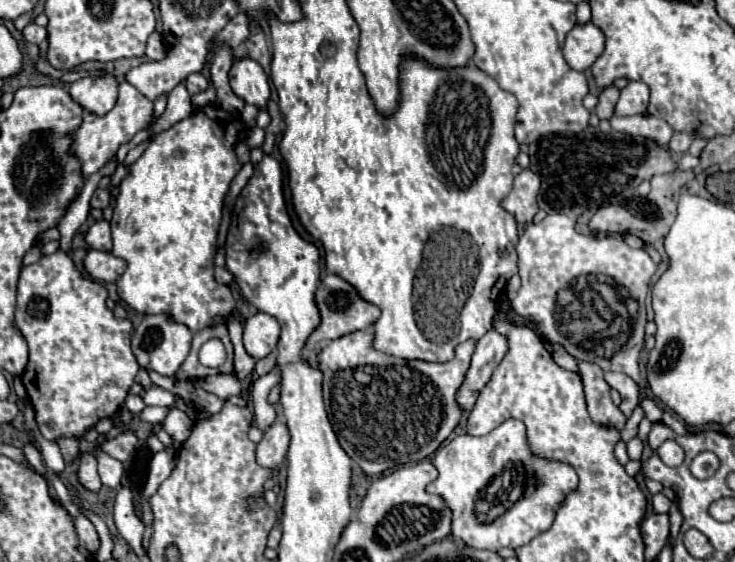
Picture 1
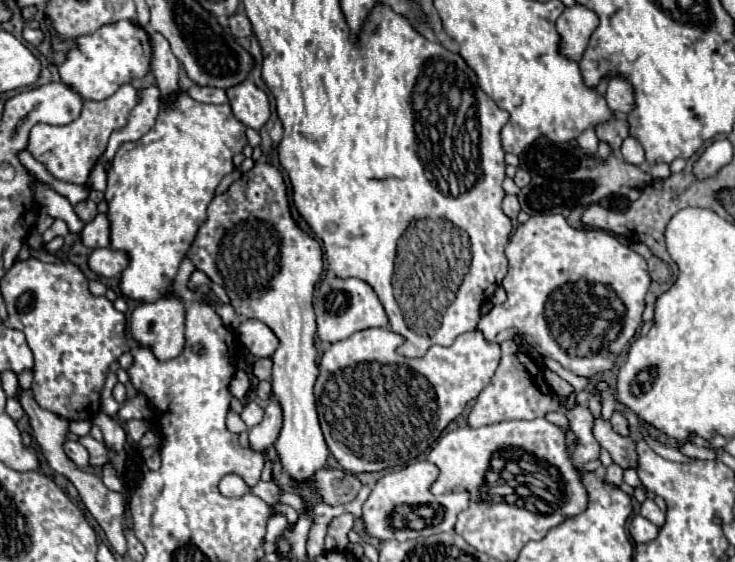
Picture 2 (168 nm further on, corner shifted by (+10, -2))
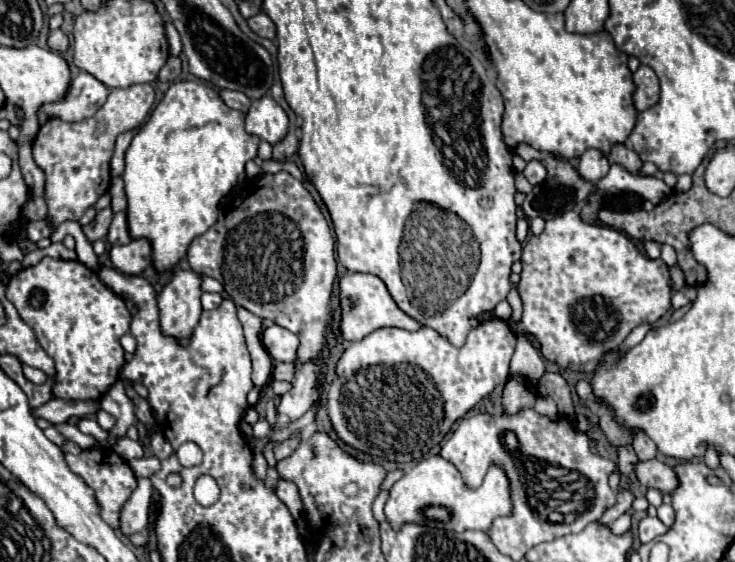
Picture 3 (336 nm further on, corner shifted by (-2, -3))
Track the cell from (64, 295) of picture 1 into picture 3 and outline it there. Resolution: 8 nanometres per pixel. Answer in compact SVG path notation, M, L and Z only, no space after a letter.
M42 258L36 266L14 274L6 296L16 306L20 318L32 326L40 346L56 364L54 396L100 402L124 366L120 338L128 334L132 320L124 300L82 262L54 258Z

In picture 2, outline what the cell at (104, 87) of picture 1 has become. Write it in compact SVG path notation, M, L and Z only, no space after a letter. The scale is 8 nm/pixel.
M116 21L102 25L90 35L80 35L76 47L68 49L66 61L58 67L64 83L72 85L84 99L102 101L114 95L122 85L142 79L150 71L152 43L150 35L134 21Z

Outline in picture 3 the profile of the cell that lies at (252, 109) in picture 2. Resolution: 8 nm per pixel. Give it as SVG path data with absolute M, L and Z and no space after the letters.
M266 94L258 100L252 100L252 108L246 114L246 132L256 134L270 144L276 144L288 132L288 116L276 104L276 100Z

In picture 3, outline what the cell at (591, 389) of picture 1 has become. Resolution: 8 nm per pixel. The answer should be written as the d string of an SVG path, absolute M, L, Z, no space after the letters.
M656 458L644 460L644 462L640 460L640 462L636 464L634 472L636 472L636 478L638 478L646 488L654 486L654 488L662 490L664 494L666 494L666 492L670 494L670 492L678 486L678 480L676 480L674 470L672 470L668 464L656 460Z

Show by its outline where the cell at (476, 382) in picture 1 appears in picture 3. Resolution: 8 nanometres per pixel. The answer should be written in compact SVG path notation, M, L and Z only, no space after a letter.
M566 212L556 220L548 220L542 234L532 234L522 246L520 262L524 268L518 292L524 312L518 322L508 320L508 326L516 336L534 334L542 346L542 356L556 362L560 368L592 374L598 368L600 358L606 352L616 350L636 326L654 324L670 310L672 280L664 260L650 260L638 252L628 234L608 226L586 224L576 212Z

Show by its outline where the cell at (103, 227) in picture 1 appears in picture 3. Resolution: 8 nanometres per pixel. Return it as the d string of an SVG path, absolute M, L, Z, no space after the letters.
M118 212L114 214L114 220L110 224L110 230L108 230L108 236L106 240L110 244L128 244L132 238L130 238L130 232L128 232L128 222L126 222L126 212Z

